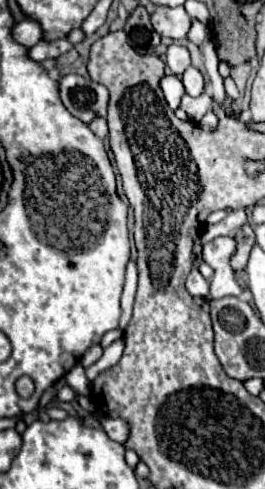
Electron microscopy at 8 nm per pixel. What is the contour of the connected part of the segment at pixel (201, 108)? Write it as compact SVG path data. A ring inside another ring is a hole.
M184 94L184 96L182 96L182 102L180 102L180 108L188 114L188 118L190 118L192 122L200 122L200 118L202 118L206 112L210 112L210 100L212 100L212 98L210 98L208 94L200 94L200 96L196 96L196 98Z

